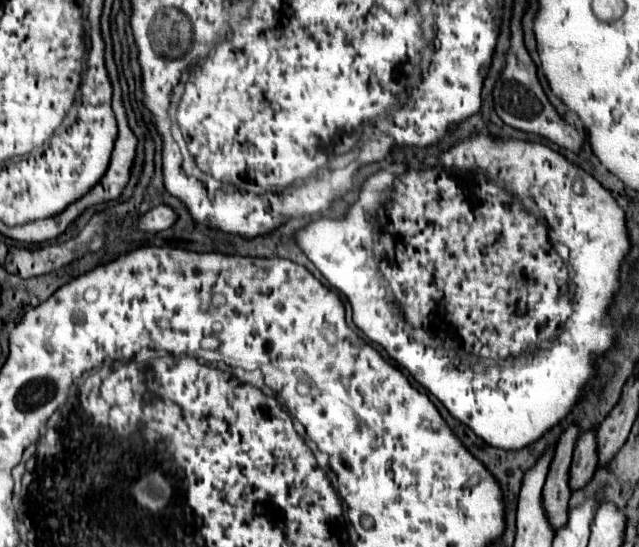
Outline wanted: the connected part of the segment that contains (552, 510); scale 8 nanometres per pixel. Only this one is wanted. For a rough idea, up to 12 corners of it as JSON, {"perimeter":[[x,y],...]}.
{"perimeter":[[568,426],[556,446],[544,508],[554,530],[568,518],[570,462],[580,426]]}

